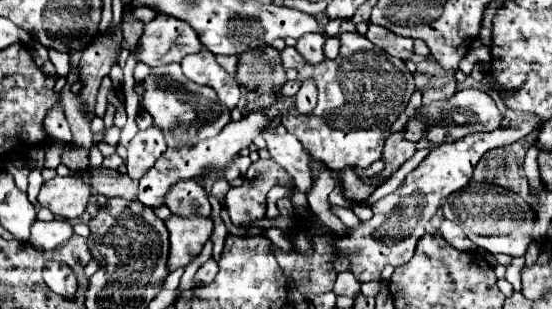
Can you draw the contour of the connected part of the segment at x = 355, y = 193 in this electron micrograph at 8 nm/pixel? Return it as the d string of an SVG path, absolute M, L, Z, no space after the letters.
M352 168L342 170L342 186L344 186L344 196L354 204L362 204L376 188L374 184L372 186L362 184L360 178L352 172Z

